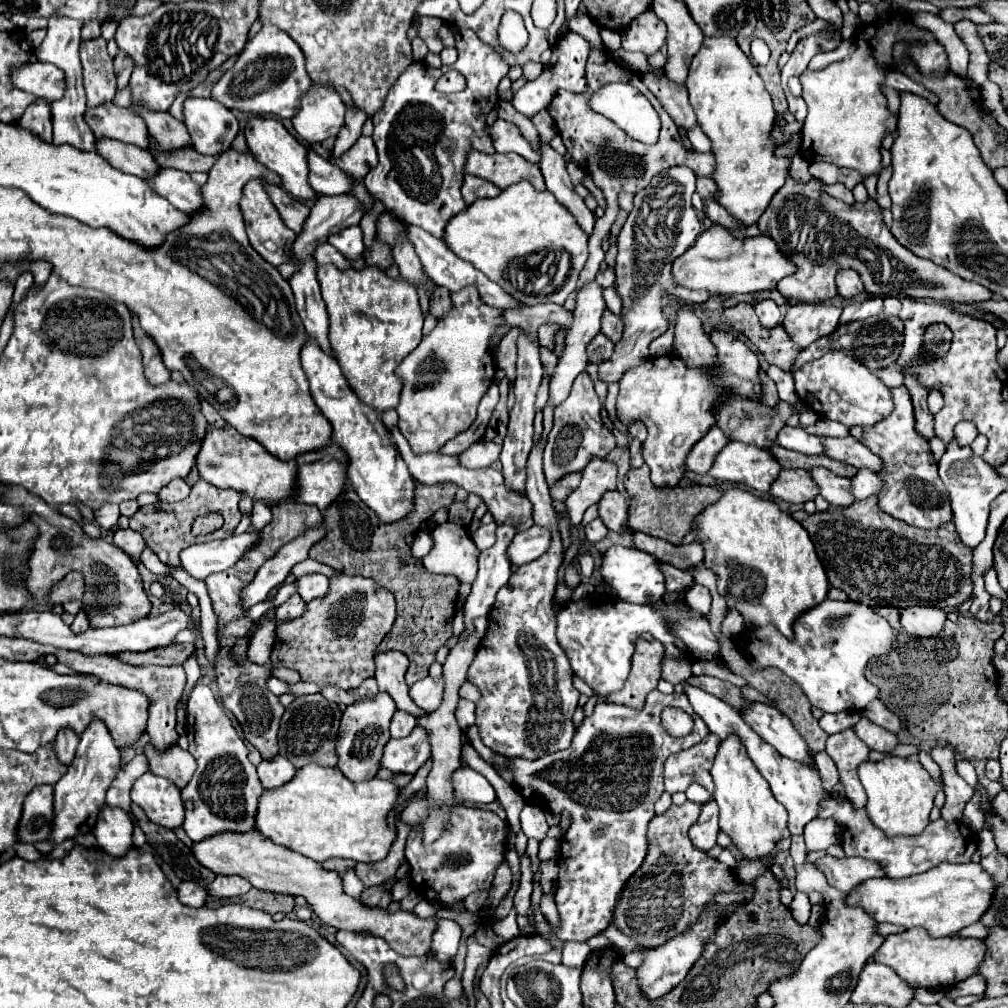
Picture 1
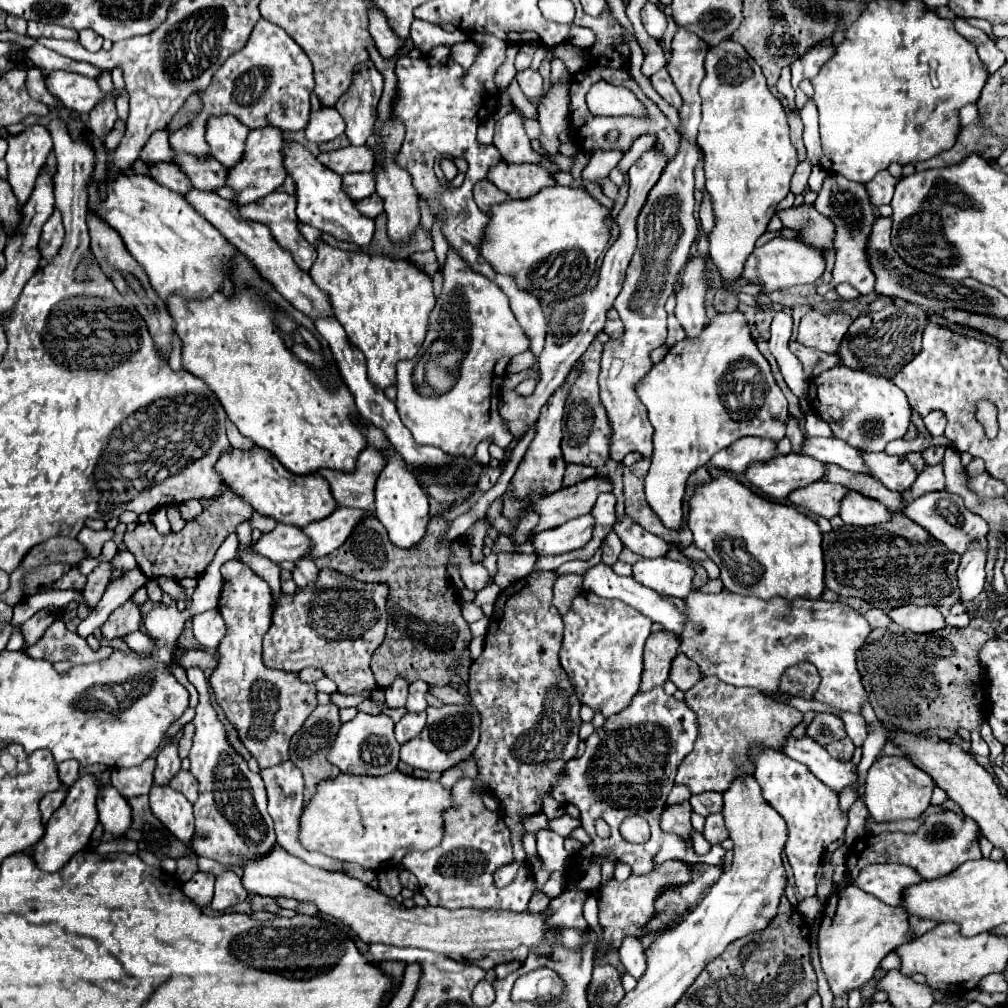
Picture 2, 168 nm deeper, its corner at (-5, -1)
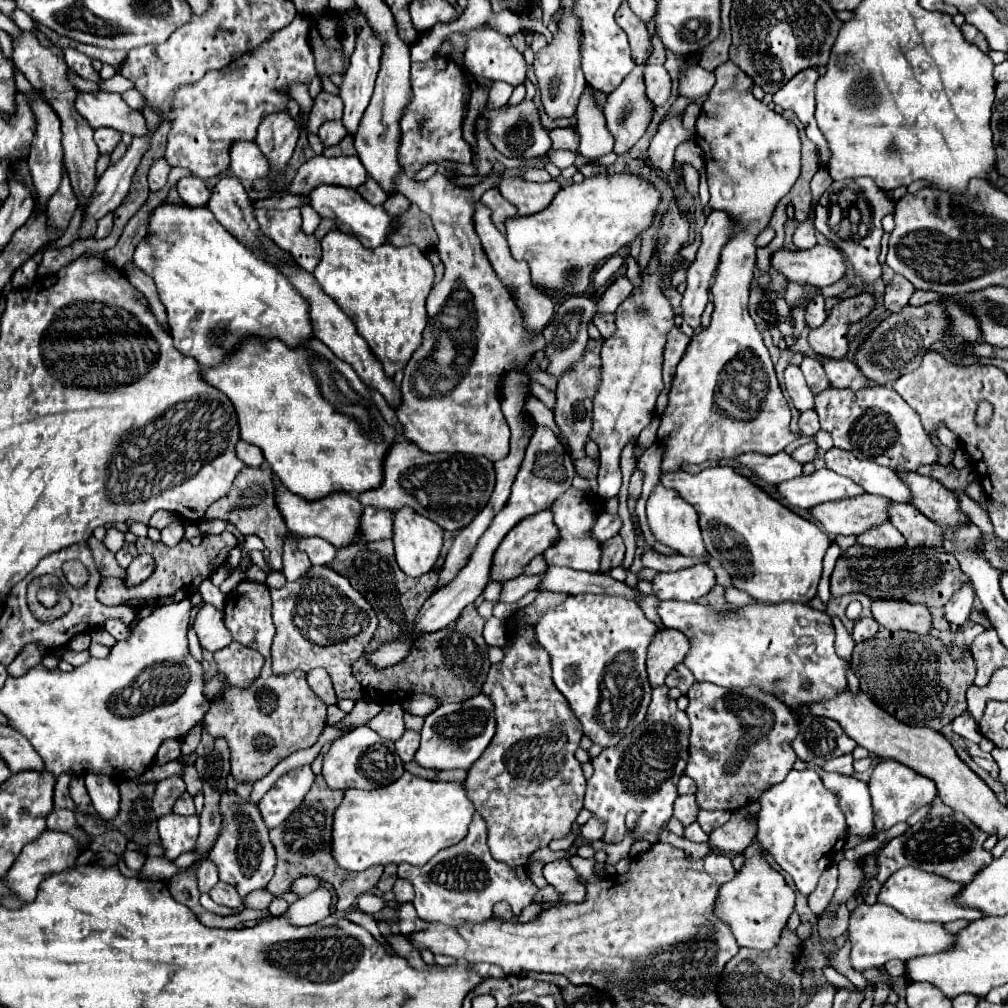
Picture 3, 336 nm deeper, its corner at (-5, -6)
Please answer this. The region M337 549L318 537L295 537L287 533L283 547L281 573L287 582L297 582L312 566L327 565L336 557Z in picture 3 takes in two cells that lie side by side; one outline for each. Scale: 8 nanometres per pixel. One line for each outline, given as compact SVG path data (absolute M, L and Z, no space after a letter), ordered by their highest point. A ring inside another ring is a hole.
M287 533L285 536L282 553L283 568L281 571L287 582L290 583L297 582L297 580L303 578L313 566L309 561L308 555L301 553L301 550L297 549L297 545L294 544L292 537L292 533Z
M293 536L292 540L297 545L297 549L301 550L301 553L308 555L309 561L314 566L332 563L333 558L336 557L337 549L327 540L305 536Z

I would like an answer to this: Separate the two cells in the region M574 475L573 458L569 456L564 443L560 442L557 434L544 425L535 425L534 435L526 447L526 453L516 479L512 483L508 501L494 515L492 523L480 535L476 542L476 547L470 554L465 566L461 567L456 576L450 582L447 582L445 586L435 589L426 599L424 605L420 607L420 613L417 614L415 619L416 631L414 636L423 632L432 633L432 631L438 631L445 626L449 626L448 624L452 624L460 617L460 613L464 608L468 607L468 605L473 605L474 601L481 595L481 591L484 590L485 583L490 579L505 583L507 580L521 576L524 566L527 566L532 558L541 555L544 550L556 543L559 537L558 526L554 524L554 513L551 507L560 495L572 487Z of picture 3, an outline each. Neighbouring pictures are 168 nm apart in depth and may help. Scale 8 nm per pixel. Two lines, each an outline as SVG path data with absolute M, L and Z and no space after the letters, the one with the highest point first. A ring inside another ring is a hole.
M535 425L534 435L530 440L530 443L526 447L526 453L521 462L520 469L516 475L514 483L512 483L510 495L506 504L494 515L492 523L488 525L488 528L480 535L480 538L476 542L476 547L468 561L466 561L465 566L461 567L456 576L447 582L445 586L435 589L433 593L426 599L424 605L420 607L420 613L417 614L415 619L416 631L414 636L419 635L419 633L432 633L432 631L438 631L448 624L452 624L458 617L464 608L468 605L473 605L474 601L481 595L481 591L485 588L485 583L487 583L490 578L490 572L492 569L492 563L494 558L494 553L498 546L500 546L502 539L506 536L507 532L518 522L521 522L523 518L532 516L541 510L546 508L551 508L554 501L557 498L567 492L568 489L572 487L575 475L575 467L573 463L573 458L571 458L567 452L564 443L560 442L558 436L551 428L544 425Z
M551 508L523 518L507 532L500 546L496 549L490 572L491 580L505 583L507 580L521 576L524 566L527 566L532 558L541 555L549 546L553 546L558 537L558 526L554 524L554 513Z

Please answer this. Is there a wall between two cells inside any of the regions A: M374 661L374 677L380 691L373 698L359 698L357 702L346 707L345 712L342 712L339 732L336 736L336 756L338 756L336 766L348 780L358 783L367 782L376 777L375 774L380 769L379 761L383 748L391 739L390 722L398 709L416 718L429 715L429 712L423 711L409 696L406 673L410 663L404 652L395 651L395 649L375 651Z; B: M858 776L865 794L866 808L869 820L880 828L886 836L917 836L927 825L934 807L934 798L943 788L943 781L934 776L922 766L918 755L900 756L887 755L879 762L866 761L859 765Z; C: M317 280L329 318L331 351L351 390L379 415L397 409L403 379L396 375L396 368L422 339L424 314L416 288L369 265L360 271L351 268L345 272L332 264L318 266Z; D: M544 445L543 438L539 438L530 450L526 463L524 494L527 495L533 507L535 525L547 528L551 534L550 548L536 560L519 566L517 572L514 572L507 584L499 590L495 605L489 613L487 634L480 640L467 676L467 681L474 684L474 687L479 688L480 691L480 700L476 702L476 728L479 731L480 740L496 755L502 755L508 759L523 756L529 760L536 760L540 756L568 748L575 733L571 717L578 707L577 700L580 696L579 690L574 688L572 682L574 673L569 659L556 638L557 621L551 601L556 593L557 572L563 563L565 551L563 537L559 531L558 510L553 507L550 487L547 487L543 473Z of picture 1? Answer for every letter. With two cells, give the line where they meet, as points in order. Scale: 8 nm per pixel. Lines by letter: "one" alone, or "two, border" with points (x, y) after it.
A: two, border (380, 691), (385, 691), (398, 708)
B: one
C: one
D: one

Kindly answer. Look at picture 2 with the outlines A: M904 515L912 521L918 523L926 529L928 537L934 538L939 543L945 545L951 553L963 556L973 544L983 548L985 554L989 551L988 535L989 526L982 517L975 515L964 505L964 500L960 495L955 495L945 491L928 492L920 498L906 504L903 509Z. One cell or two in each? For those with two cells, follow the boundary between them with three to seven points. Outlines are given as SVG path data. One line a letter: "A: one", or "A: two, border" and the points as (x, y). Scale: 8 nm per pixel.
A: one

